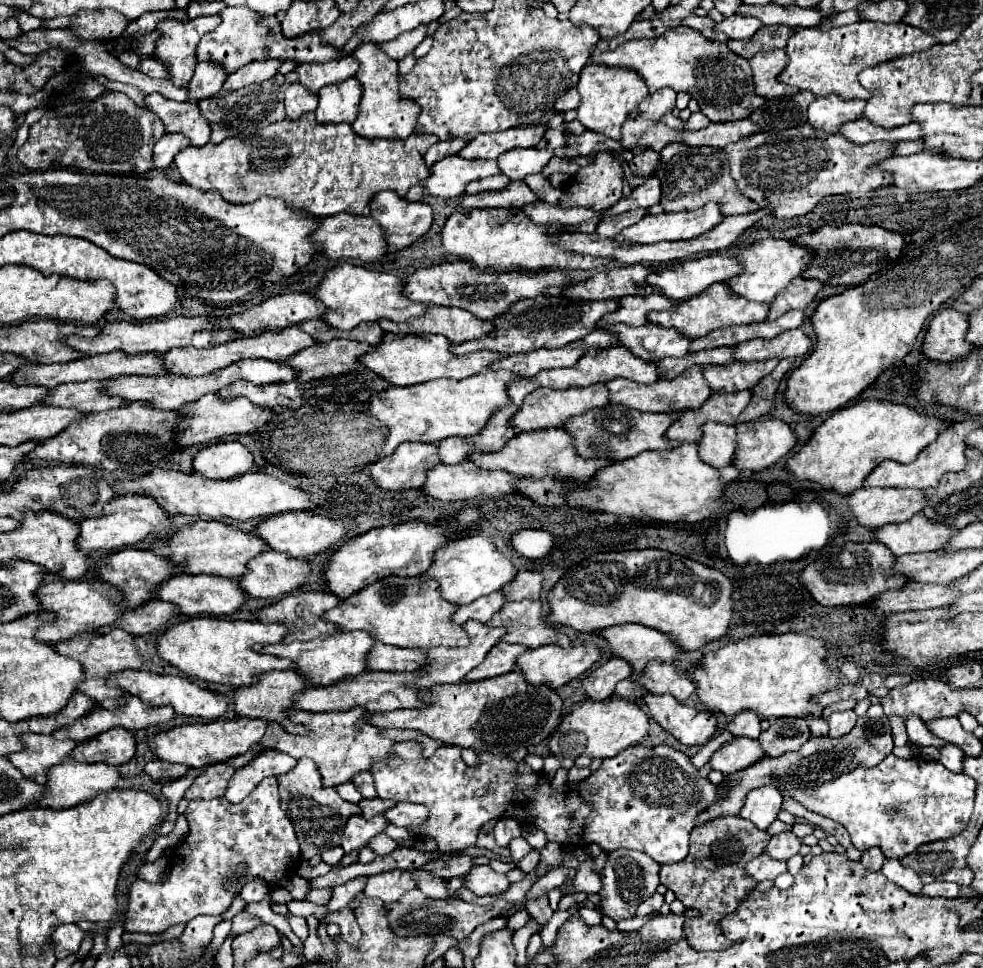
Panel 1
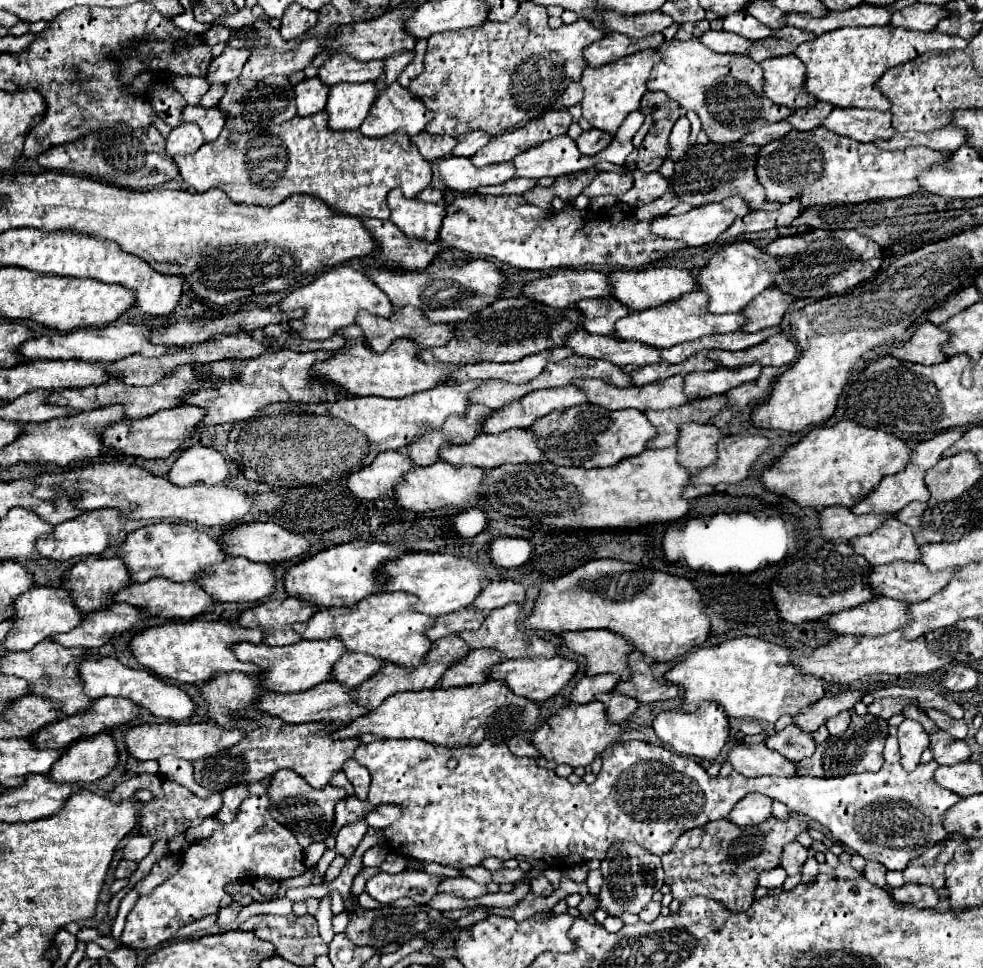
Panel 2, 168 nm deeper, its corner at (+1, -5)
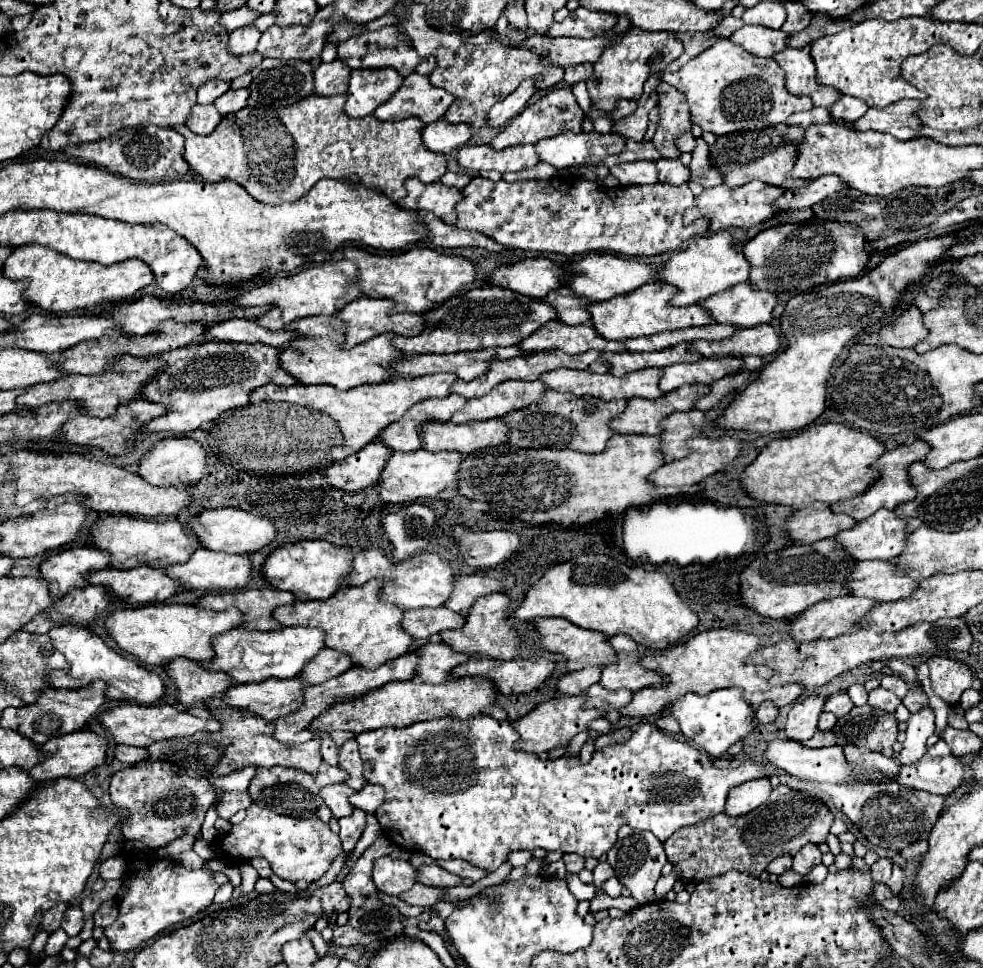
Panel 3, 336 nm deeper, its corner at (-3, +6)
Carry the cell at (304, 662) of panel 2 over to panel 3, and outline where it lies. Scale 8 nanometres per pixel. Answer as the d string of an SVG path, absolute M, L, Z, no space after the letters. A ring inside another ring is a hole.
M283 627L279 631L263 633L249 629L231 629L213 637L215 661L205 663L209 669L225 669L237 683L259 683L271 677L297 677L303 667L325 647L325 633L311 627Z

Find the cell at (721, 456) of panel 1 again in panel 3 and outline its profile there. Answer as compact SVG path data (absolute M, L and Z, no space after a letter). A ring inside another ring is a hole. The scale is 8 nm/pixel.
M693 409L689 413L671 413L671 417L665 419L665 433L661 435L663 453L667 461L683 459L691 453L687 447L687 439L695 433L701 433L705 425L705 413L699 409Z

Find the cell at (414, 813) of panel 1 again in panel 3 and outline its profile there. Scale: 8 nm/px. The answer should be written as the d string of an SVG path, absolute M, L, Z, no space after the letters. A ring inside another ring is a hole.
M365 785L365 789L357 791L355 797L351 797L351 805L357 807L357 809L363 809L365 813L375 813L381 805L383 805L383 799L385 797L385 789L381 785Z

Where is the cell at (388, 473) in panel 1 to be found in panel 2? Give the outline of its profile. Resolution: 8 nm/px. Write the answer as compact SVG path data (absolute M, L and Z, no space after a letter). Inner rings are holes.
M381 452L373 464L349 474L347 488L363 500L375 500L391 494L403 474L411 468L411 458L405 452Z

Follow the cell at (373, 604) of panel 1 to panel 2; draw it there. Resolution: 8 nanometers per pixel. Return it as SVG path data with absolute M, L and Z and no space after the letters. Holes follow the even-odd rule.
M381 592L375 596L367 596L355 606L345 608L323 608L317 610L307 622L297 622L293 626L295 632L305 640L329 640L339 638L349 652L361 652L383 662L391 662L405 668L415 668L423 662L425 654L431 648L431 640L423 636L423 628L431 626L435 618L419 614L413 610L417 596L405 592Z

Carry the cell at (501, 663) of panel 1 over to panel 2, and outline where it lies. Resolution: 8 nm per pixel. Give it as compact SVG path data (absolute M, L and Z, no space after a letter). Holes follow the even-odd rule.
M479 648L469 652L457 668L449 668L441 680L441 688L455 688L455 686L471 686L471 684L483 684L487 678L483 674L485 668L503 662L501 652L495 652L491 648Z

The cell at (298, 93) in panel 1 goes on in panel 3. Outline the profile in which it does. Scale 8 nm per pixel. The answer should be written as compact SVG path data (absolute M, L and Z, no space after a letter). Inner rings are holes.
M331 61L331 63L321 63L315 73L313 73L313 93L321 97L331 97L331 95L341 95L347 89L349 83L349 73L351 69L347 65L341 65L341 61Z

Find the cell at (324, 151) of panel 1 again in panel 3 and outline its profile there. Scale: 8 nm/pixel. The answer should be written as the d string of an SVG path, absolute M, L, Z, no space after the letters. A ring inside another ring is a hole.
M309 95L301 103L293 105L291 109L269 109L267 105L245 107L235 115L223 117L221 123L215 127L215 131L205 137L195 135L188 127L180 125L176 130L185 137L183 159L205 181L213 183L213 181L231 179L241 187L245 187L247 193L261 203L297 201L319 179L327 177L327 179L347 181L353 175L359 177L363 187L379 189L393 203L399 203L405 197L405 187L403 187L405 179L419 177L423 183L433 183L439 181L441 175L447 171L445 155L425 149L421 141L423 123L417 117L407 117L397 123L385 123L375 119L373 115L367 115L363 119L351 119L345 117L343 105L345 105L345 95L335 95L335 97Z

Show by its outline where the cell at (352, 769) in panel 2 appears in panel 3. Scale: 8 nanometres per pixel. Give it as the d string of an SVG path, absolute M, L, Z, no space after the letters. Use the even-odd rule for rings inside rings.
M351 739L347 741L341 749L339 749L339 763L341 763L341 769L345 769L349 773L349 781L347 785L351 785L353 789L363 789L363 785L367 783L365 777L363 777L363 761L361 761L361 755L359 755L359 749L357 749L357 741Z

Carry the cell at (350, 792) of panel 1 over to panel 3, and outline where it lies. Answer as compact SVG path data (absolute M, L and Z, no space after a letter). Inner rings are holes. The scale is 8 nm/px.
M319 733L319 737L323 739L323 743L321 743L323 761L337 767L337 765L339 765L339 747L333 743L333 739L331 739L327 733Z

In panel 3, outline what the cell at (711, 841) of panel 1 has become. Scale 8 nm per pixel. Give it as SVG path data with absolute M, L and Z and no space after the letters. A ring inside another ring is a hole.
M779 785L777 789L773 789L767 803L753 809L751 813L741 817L719 813L717 817L709 817L707 821L681 827L663 845L667 859L677 869L677 879L681 881L701 883L731 869L759 877L775 857L793 855L807 843L823 843L829 835L831 823L833 815L821 803L821 799L815 801L815 797L809 797L807 793Z

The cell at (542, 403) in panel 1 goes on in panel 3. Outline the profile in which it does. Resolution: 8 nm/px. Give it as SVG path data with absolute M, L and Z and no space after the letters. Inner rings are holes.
M505 381L491 389L485 397L469 399L469 405L453 417L453 423L469 423L469 421L487 421L495 417L505 417L511 411L525 409L533 401L539 401L547 391L543 381Z

